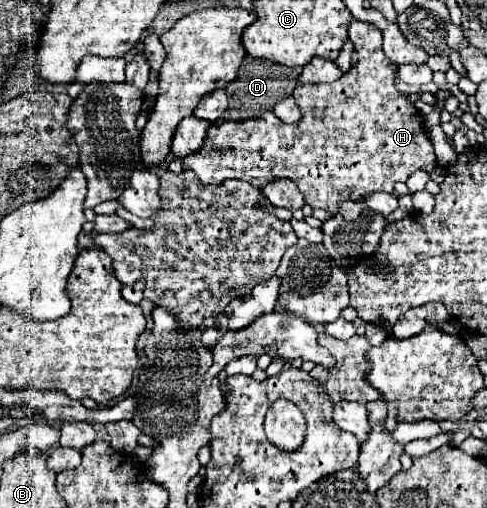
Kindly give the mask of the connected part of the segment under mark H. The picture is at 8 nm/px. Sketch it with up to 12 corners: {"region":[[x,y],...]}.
{"region":[[383,33],[297,85],[303,113],[211,125],[183,159],[205,185],[287,177],[311,209],[393,193],[435,153],[393,85]]}

